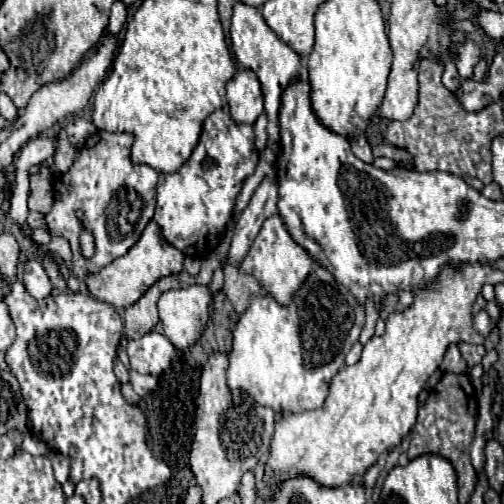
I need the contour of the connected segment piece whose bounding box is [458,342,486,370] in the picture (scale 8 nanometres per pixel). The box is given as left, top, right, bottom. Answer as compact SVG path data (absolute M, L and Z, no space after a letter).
M460 342L458 348L462 352L462 358L468 364L468 370L481 363L482 357L486 354L486 348L484 346L474 346L474 344L466 344L466 342Z

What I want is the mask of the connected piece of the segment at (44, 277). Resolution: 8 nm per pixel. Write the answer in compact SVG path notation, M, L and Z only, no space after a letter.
M28 260L22 268L22 282L28 288L28 292L32 296L36 296L38 300L46 298L52 292L52 282L44 270L44 266L36 260Z

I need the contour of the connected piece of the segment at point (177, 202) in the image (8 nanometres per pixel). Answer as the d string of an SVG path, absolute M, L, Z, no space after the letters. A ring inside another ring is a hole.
M222 108L212 112L204 120L200 140L190 160L176 174L160 174L158 210L154 220L160 224L166 242L190 258L208 256L224 236L236 196L240 194L244 180L254 174L256 164L258 152L254 150L254 128L250 124L234 124Z

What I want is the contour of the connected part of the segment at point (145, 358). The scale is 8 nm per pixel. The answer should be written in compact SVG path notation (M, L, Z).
M148 332L138 340L130 340L126 350L130 356L130 368L152 376L162 374L178 354L174 344L160 332Z

